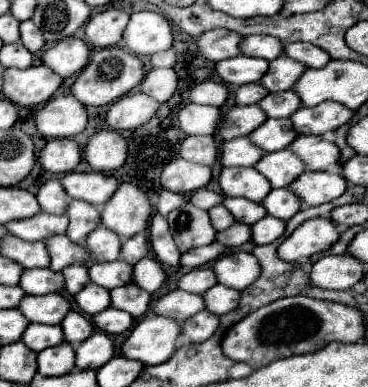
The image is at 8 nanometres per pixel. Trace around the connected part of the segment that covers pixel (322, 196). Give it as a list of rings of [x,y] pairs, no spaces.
[[[305,171],[289,185],[305,205],[323,205],[345,193],[347,181],[339,173]]]

